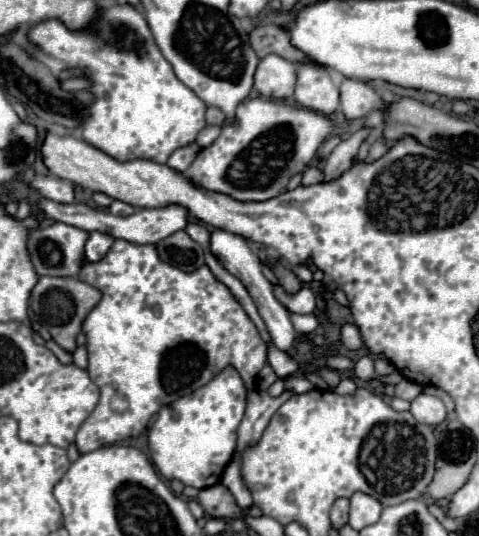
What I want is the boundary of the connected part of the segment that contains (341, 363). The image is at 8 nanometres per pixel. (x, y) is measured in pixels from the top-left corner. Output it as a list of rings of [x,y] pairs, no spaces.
[[[330,356],[330,358],[326,358],[326,366],[332,370],[350,370],[352,362],[344,356]]]

